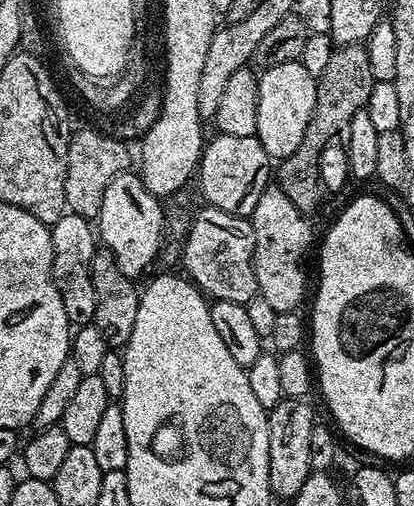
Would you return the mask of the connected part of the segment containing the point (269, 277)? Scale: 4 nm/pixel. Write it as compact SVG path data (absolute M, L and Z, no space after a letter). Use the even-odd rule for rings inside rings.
M269 189L258 197L258 205L254 205L254 213L250 217L254 229L253 269L258 279L258 289L261 297L270 304L276 312L296 311L304 299L304 286L308 279L304 276L304 258L308 255L308 246L312 243L312 227L308 224L309 216L300 211L278 189Z

